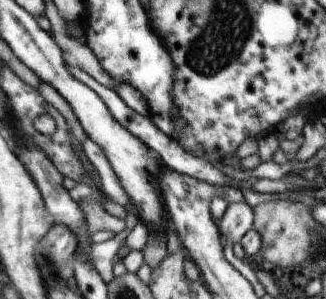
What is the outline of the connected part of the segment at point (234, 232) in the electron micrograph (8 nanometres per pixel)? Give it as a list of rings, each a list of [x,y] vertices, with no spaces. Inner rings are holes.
[[[237,201],[227,204],[222,217],[217,221],[218,230],[223,234],[225,241],[238,243],[252,230],[253,220],[251,208]]]

